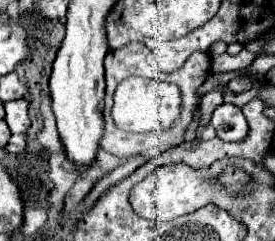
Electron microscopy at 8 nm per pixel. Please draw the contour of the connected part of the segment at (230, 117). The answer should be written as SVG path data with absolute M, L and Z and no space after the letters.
M223 103L213 111L211 125L217 131L217 137L223 141L243 141L247 137L247 119L239 107Z

